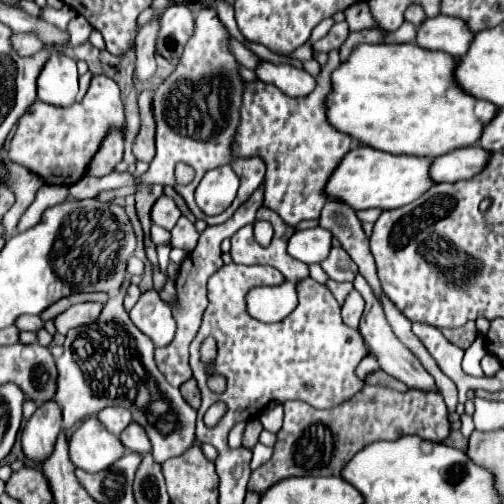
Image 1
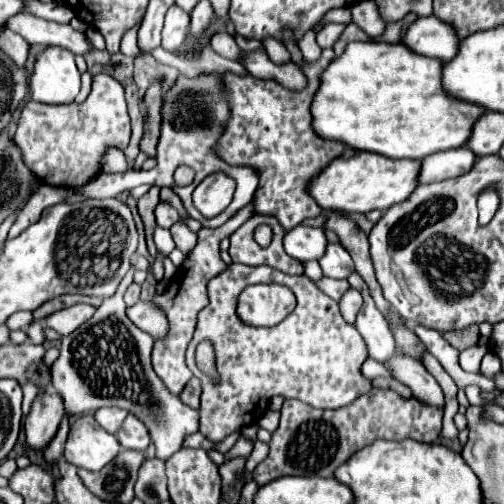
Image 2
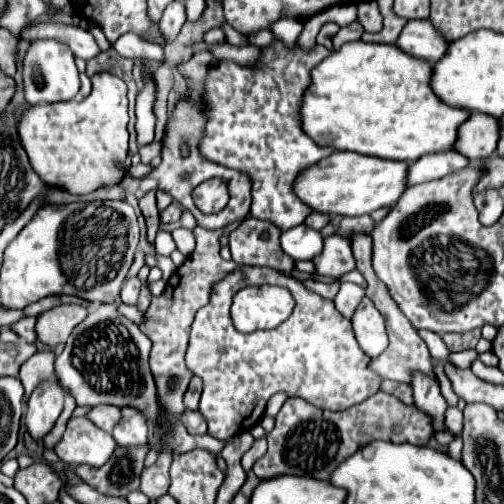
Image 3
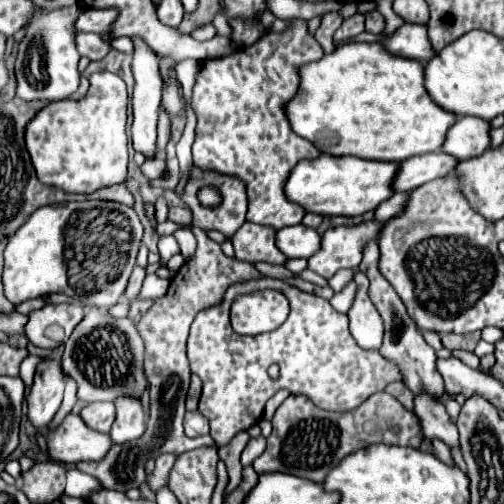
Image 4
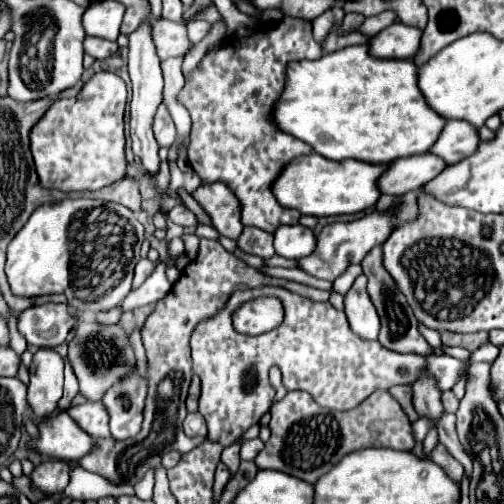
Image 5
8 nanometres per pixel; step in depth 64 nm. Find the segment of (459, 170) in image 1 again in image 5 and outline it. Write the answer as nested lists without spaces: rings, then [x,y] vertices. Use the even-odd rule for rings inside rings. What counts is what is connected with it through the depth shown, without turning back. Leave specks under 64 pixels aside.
[[[418,154],[418,156],[392,160],[392,164],[386,166],[386,170],[378,180],[380,194],[404,196],[406,192],[416,192],[438,172],[442,172],[444,166],[446,164],[432,154]]]

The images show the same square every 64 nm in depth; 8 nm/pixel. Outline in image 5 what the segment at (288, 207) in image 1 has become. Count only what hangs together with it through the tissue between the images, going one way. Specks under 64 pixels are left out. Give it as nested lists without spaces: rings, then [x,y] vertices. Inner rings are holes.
[[[286,16],[278,24],[256,28],[246,38],[226,38],[226,42],[206,52],[206,56],[196,66],[196,70],[186,74],[186,84],[176,96],[176,100],[190,112],[190,118],[192,118],[192,132],[190,132],[190,144],[188,144],[188,162],[192,170],[200,176],[202,184],[224,182],[234,192],[234,196],[240,202],[240,210],[242,210],[240,222],[244,226],[256,226],[272,234],[278,226],[298,224],[300,220],[300,212],[286,210],[276,202],[272,194],[272,182],[278,178],[280,170],[292,158],[310,154],[312,148],[280,132],[272,124],[270,112],[274,102],[282,94],[286,64],[292,60],[304,60],[304,58],[316,60],[320,56],[322,56],[322,48],[312,36],[312,24],[308,20]]]

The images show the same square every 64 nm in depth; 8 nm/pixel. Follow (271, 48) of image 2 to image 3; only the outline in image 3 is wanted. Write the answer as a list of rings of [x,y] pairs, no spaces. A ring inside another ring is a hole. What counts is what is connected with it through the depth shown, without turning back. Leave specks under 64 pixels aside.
[[[258,30],[252,34],[246,34],[250,46],[269,46],[274,41],[274,34],[270,30]]]

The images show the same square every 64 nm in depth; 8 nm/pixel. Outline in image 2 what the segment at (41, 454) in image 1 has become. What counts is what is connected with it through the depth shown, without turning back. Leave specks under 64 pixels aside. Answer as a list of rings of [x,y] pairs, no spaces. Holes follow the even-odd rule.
[[[52,388],[38,392],[38,396],[32,402],[30,414],[26,416],[24,422],[26,442],[36,450],[44,448],[56,434],[62,416],[64,416],[64,402],[60,400],[60,396]]]

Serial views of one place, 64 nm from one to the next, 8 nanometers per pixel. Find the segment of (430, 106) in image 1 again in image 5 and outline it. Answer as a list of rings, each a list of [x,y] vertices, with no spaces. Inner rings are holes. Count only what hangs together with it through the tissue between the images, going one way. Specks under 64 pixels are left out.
[[[348,46],[318,60],[296,60],[286,68],[284,92],[280,102],[274,104],[272,122],[282,132],[306,142],[316,154],[334,162],[352,158],[368,164],[390,164],[396,158],[424,154],[440,136],[446,120],[424,104],[416,84],[416,70],[416,64],[410,60],[374,58],[368,54],[368,46]]]

